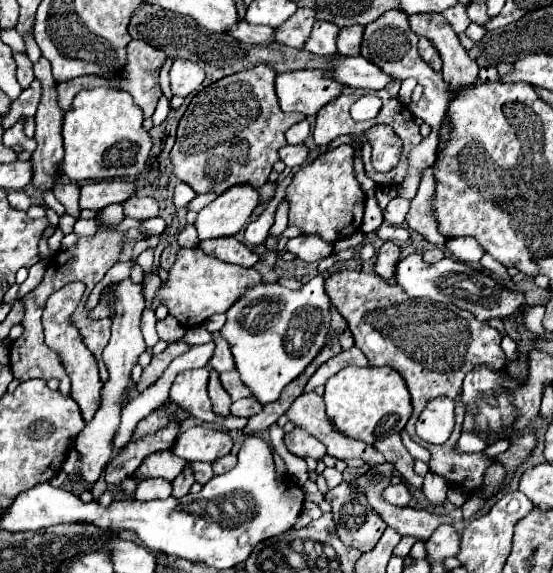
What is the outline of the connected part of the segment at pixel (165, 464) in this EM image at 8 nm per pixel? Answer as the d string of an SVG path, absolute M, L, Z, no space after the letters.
M158 451L148 455L142 465L138 467L138 471L134 473L132 479L136 479L136 483L142 483L146 479L154 479L154 477L162 477L172 481L182 469L184 469L184 461L178 459L176 455L172 455L172 451Z

